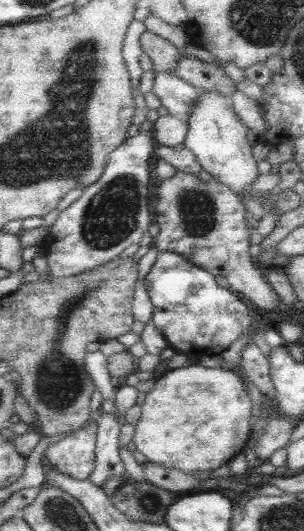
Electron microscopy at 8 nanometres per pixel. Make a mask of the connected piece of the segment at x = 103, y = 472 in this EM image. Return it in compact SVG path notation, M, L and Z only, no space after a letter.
M101 414L96 420L96 452L93 473L87 481L102 487L111 479L108 477L121 477L127 481L124 464L119 457L119 431L121 423L110 414Z

